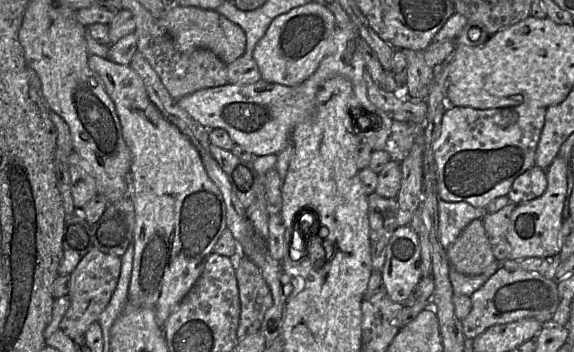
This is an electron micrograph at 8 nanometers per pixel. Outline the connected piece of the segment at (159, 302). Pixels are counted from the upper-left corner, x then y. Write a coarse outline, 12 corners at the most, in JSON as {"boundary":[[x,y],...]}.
{"boundary":[[89,55],[131,153],[131,304],[164,327],[227,228],[191,140]]}

